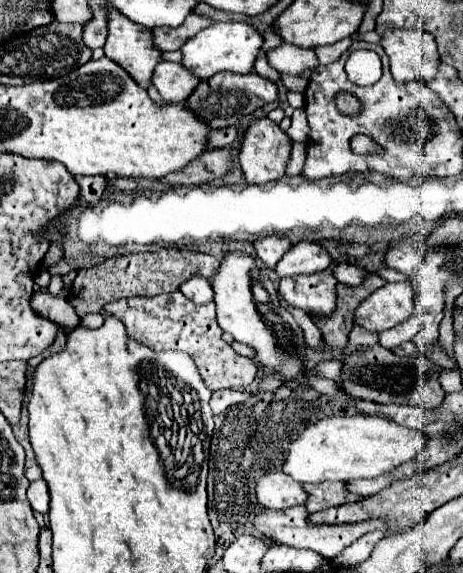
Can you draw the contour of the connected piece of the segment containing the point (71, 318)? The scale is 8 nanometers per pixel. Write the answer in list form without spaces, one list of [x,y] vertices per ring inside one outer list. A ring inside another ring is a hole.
[[[63,288],[57,296],[47,293],[45,297],[38,297],[36,293],[31,299],[31,306],[37,314],[43,318],[49,318],[51,322],[57,322],[65,328],[73,328],[73,324],[79,324],[79,316],[75,308],[69,304],[69,292]],[[48,296],[48,297],[47,297]]]

